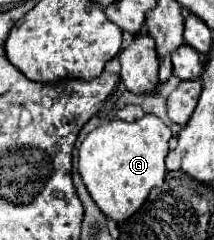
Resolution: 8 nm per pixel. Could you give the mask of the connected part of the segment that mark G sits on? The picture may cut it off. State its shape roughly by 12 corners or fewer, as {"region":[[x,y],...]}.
{"region":[[155,114],[107,120],[79,174],[125,222],[163,184],[169,138]]}

